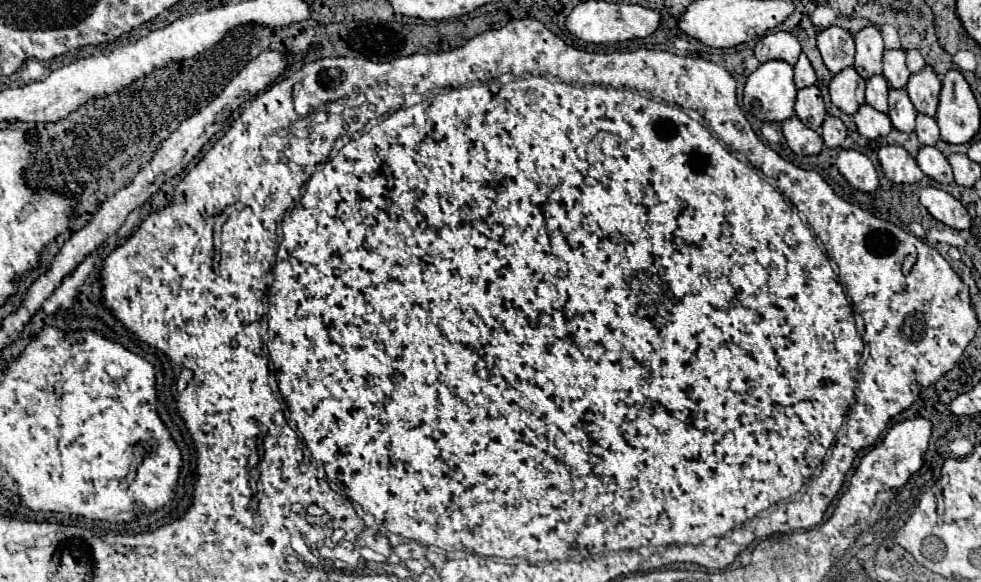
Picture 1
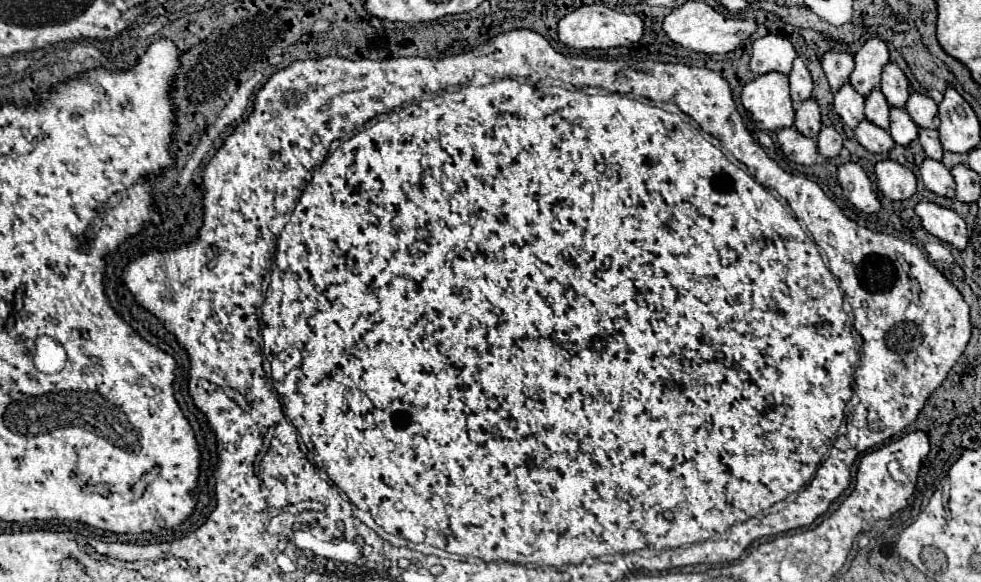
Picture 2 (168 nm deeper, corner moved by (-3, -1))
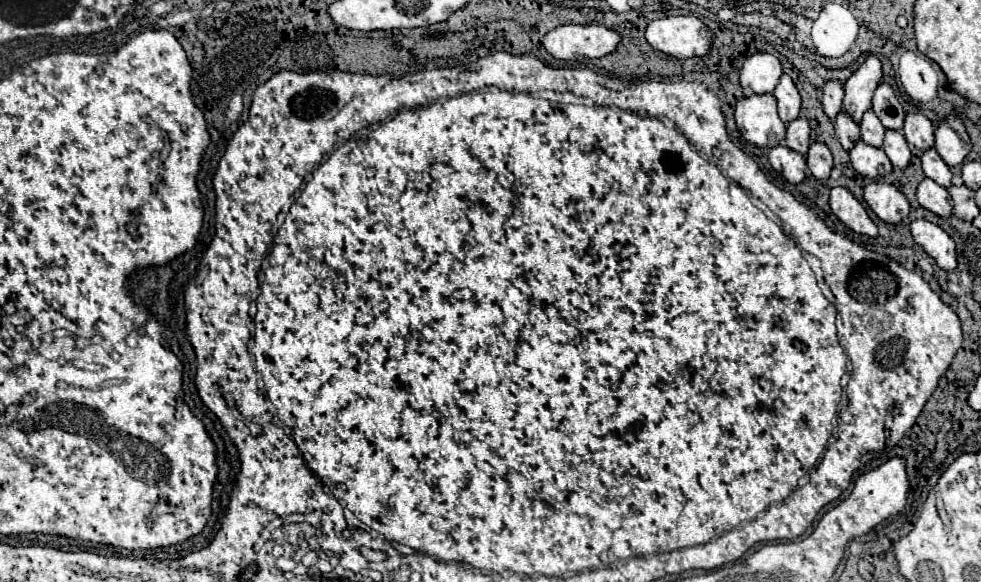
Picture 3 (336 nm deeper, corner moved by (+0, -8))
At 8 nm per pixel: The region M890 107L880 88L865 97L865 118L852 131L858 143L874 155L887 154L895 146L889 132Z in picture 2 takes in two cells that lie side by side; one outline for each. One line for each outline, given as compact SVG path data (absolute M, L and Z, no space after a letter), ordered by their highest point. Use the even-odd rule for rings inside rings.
M880 88L872 90L865 97L865 119L884 130L889 130L890 107Z
M865 118L852 131L852 136L868 153L878 156L889 153L895 146L889 130L876 127Z

